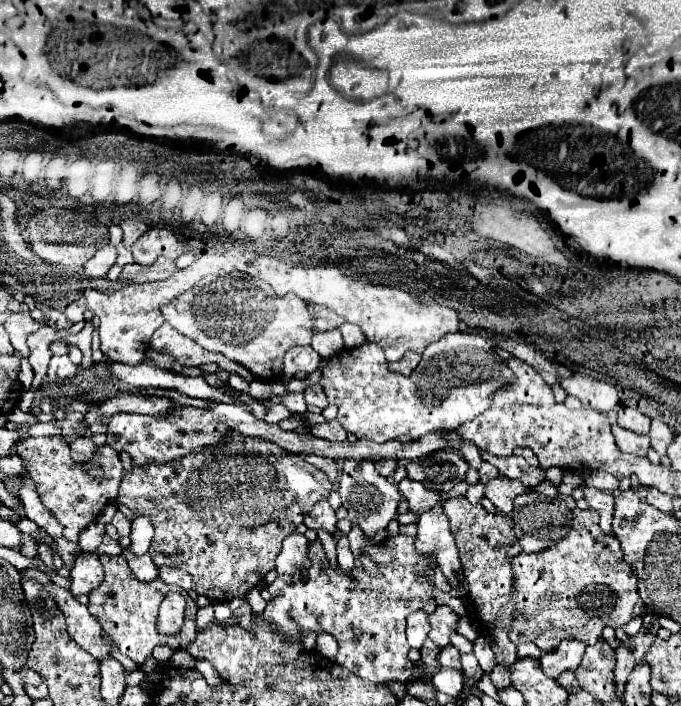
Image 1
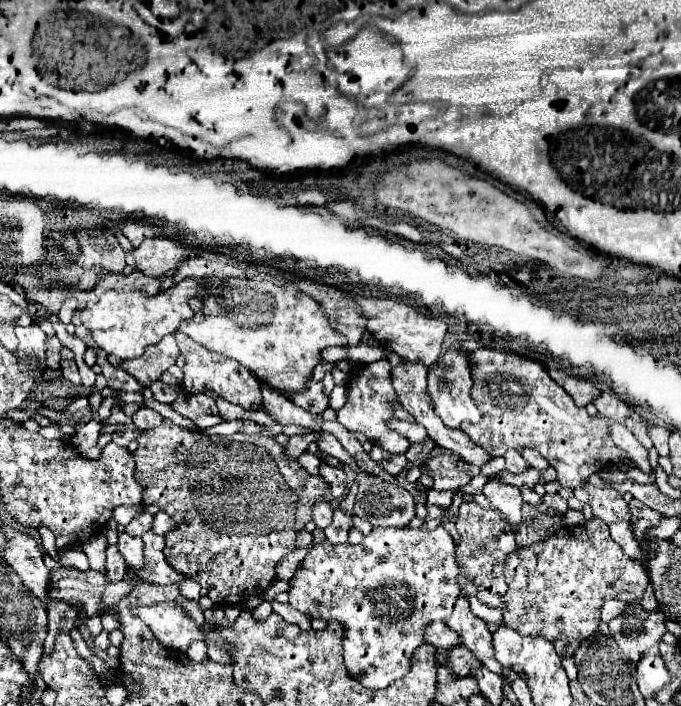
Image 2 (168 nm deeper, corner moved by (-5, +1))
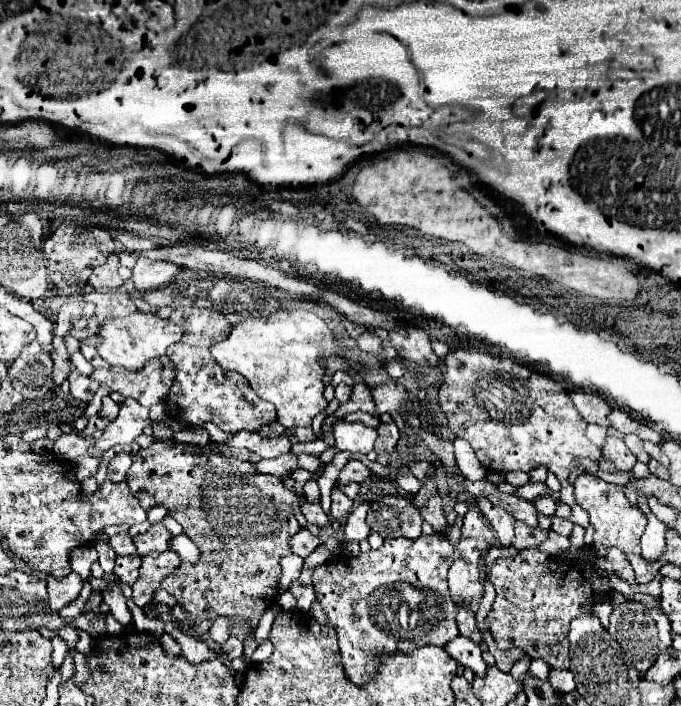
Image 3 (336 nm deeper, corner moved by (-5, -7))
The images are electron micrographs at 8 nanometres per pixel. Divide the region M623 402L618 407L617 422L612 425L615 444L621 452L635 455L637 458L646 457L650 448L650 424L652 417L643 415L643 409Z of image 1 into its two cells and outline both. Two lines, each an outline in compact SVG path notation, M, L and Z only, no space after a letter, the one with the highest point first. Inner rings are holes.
M623 402L618 407L616 424L619 424L623 429L632 431L632 433L636 435L648 435L652 420L651 415L648 417L647 415L643 415L643 413L641 413L645 412L643 409L635 408L631 404L628 404L629 407L625 406L626 403Z
M619 424L612 426L615 444L621 452L635 455L637 458L646 457L647 451L650 448L648 435L636 435L632 431L623 429Z

